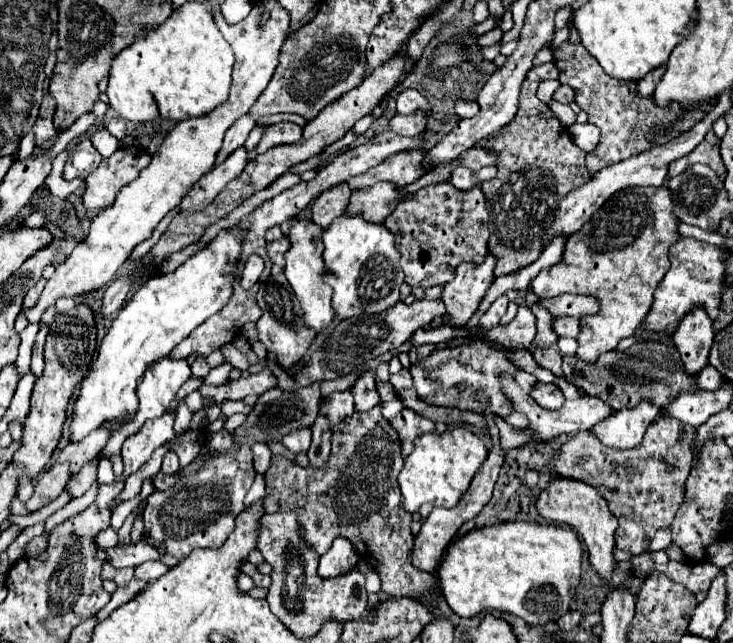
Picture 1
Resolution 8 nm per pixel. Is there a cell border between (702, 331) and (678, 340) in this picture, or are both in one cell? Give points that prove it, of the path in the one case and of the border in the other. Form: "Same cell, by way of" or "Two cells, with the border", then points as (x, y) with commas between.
Same cell, by way of (690, 334)

